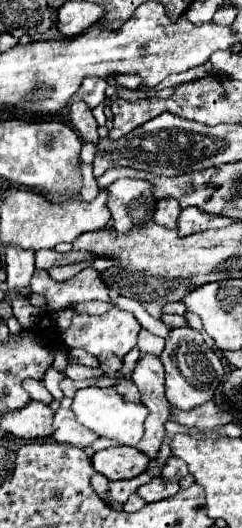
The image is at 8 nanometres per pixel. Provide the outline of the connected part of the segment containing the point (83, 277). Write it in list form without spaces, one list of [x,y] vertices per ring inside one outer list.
[[[94,267],[82,269],[66,283],[56,283],[44,269],[36,269],[30,281],[34,293],[40,293],[48,299],[48,307],[60,311],[72,303],[86,303],[94,299],[110,301],[108,287],[100,279],[100,273]]]

